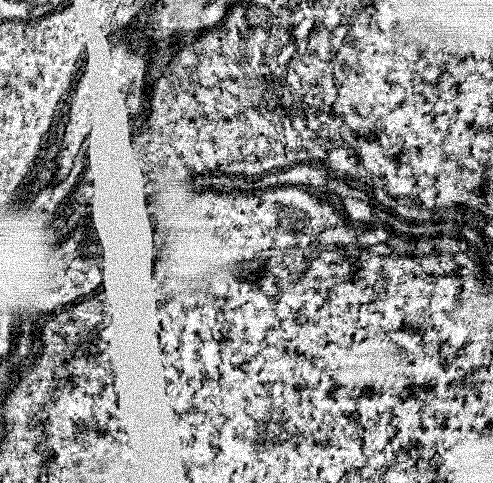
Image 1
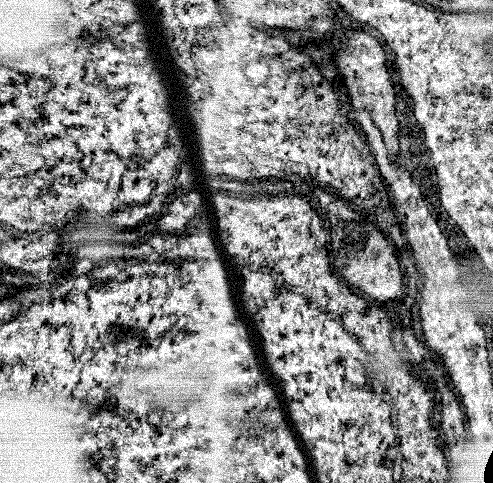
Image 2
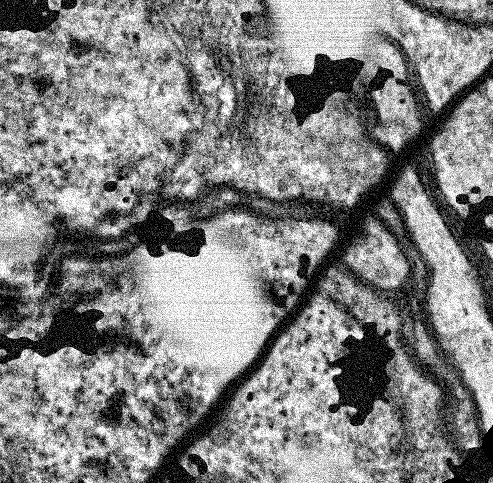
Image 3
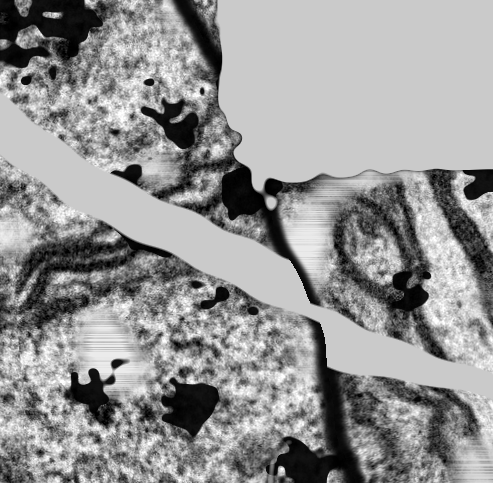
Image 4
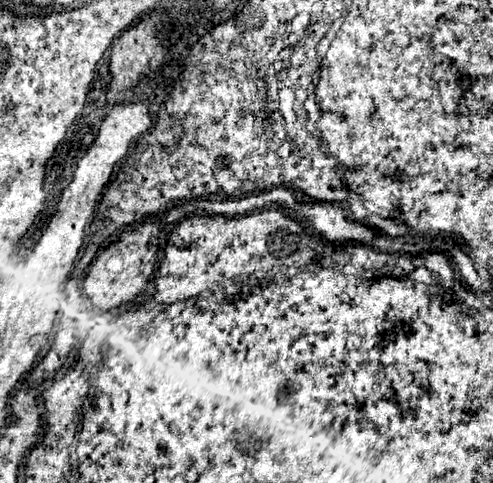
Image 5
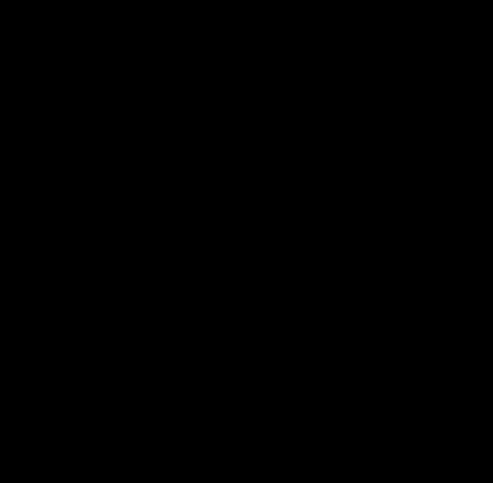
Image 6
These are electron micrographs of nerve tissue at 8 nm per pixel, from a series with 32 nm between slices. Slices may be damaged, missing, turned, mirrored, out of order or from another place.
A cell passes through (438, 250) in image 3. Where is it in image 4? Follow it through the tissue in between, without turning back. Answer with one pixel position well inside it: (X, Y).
(450, 298)

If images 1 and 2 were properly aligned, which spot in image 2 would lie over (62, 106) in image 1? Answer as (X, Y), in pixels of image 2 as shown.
(406, 98)

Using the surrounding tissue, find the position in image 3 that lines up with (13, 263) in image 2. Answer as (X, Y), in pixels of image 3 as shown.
(0, 274)

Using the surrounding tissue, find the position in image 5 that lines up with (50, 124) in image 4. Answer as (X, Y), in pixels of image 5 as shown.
(474, 154)

